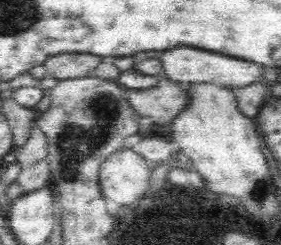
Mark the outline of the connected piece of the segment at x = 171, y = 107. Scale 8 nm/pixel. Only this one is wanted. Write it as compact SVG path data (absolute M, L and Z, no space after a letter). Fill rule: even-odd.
M160 77L156 85L144 90L126 89L130 108L140 117L149 117L152 123L164 125L182 111L186 105L186 85L176 84Z

